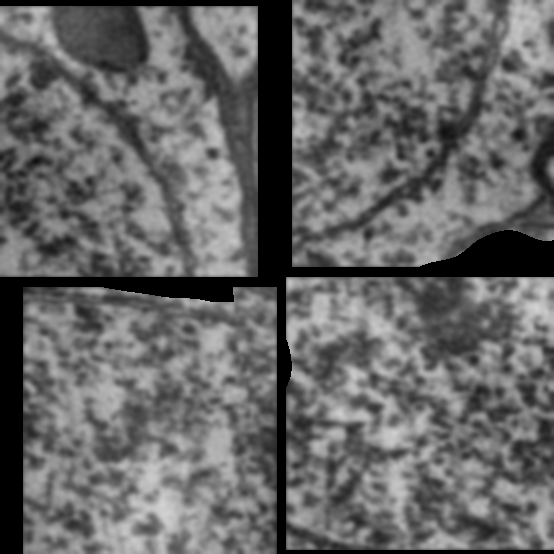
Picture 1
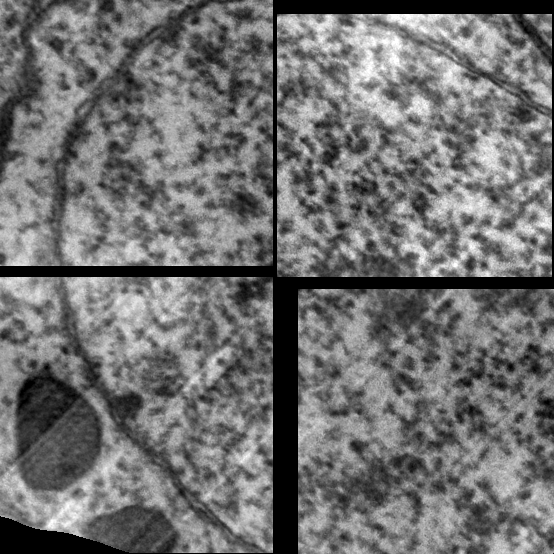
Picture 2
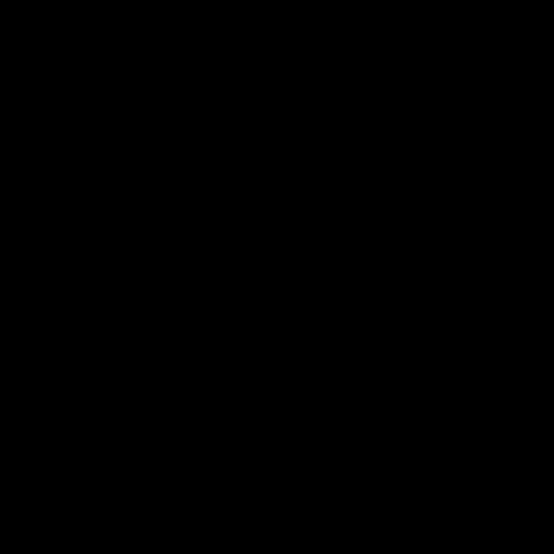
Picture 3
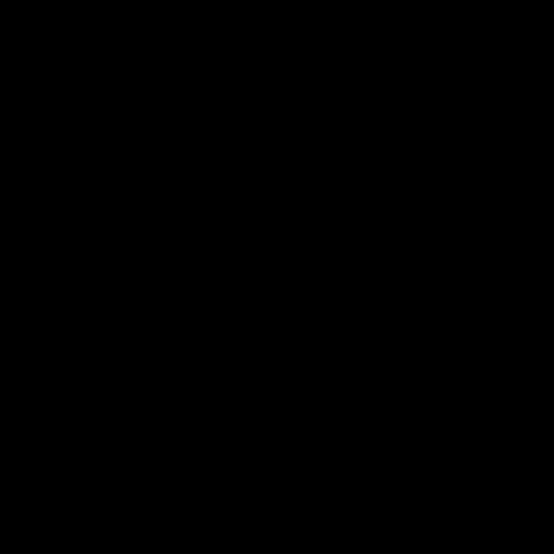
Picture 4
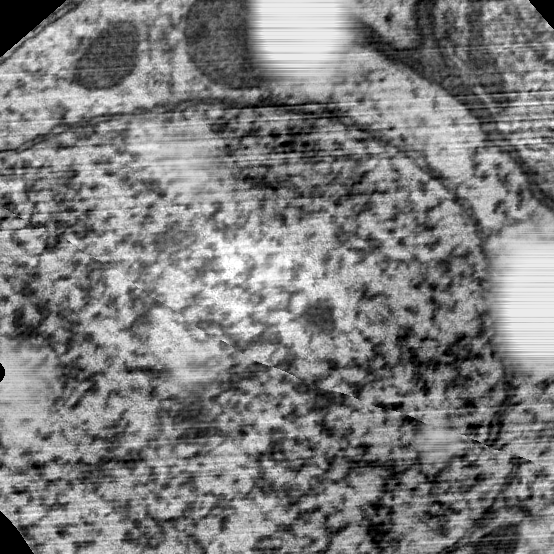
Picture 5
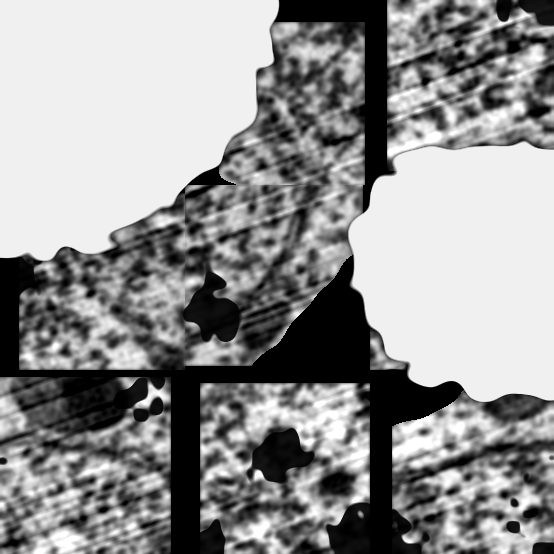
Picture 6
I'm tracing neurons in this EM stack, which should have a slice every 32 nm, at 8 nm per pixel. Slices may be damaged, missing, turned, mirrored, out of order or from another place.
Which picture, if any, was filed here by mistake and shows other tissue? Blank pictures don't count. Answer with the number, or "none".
none

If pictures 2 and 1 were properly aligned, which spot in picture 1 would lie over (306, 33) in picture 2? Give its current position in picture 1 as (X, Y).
(334, 205)

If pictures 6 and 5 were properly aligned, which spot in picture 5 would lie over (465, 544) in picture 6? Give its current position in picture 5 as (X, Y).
(61, 218)

